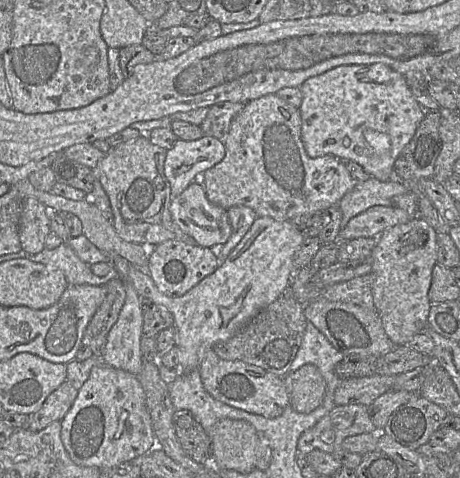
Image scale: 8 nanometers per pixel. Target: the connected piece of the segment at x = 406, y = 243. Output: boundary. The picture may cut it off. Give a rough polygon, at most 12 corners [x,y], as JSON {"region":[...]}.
{"region":[[385,229],[372,294],[395,347],[428,325],[437,232]]}

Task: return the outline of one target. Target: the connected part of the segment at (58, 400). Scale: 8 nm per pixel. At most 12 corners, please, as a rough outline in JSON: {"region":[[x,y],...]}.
{"region":[[68,380],[53,391],[25,428],[38,432],[61,421],[78,389]]}

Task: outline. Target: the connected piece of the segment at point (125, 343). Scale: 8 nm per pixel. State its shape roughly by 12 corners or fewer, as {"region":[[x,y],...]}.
{"region":[[107,255],[124,282],[126,300],[108,334],[101,360],[138,376],[141,296],[128,281],[130,262]]}

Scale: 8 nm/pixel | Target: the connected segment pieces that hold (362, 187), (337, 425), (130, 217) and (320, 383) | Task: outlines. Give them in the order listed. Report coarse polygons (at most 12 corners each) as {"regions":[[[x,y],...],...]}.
{"regions":[[[402,180],[358,182],[338,204],[341,228],[372,206],[392,206]],[[335,406],[302,433],[300,456],[376,432],[369,407]],[[146,134],[93,169],[113,226],[149,248],[196,244],[171,217],[167,150]],[[305,364],[282,377],[290,405],[308,414],[323,402],[326,383]]]}

